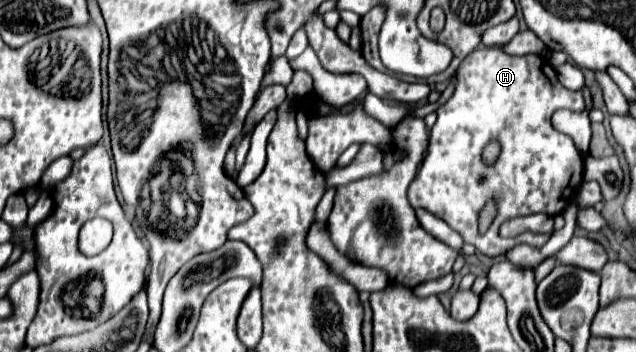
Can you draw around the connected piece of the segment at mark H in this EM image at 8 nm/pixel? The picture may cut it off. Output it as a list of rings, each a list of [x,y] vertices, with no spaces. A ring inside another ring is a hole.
[[[486,46],[476,48],[458,68],[458,82],[456,82],[456,90],[452,98],[436,108],[438,120],[430,130],[428,154],[408,190],[412,208],[426,208],[432,214],[440,216],[450,228],[462,234],[464,242],[474,244],[486,256],[500,256],[516,244],[528,244],[532,248],[542,248],[548,240],[548,236],[544,234],[524,232],[514,238],[502,238],[498,234],[498,228],[502,222],[516,218],[516,216],[528,216],[536,212],[558,216],[574,200],[576,190],[582,182],[582,160],[584,158],[576,150],[574,140],[554,130],[550,122],[552,114],[560,108],[582,112],[584,100],[580,92],[572,92],[560,84],[556,70],[540,54],[512,56],[512,54],[506,54],[502,48],[486,48]],[[492,140],[500,144],[500,156],[496,158],[494,164],[484,164],[482,152]],[[478,176],[484,176],[484,182],[478,182]],[[488,202],[494,202],[498,212],[488,232],[478,236],[478,218],[480,218],[482,208]]]

